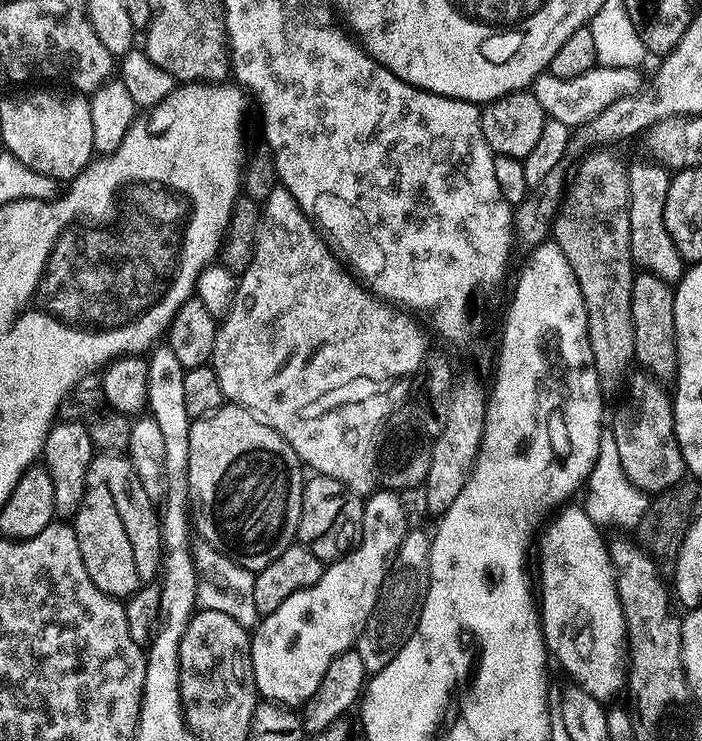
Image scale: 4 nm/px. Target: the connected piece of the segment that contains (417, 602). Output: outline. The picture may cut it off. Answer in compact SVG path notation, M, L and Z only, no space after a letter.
M409 530L402 538L402 546L393 558L392 565L388 567L388 573L380 587L378 602L354 645L358 658L362 658L362 666L366 666L370 674L380 672L382 666L390 666L398 650L406 646L406 642L418 626L428 589L428 559L431 545L427 531L424 533Z

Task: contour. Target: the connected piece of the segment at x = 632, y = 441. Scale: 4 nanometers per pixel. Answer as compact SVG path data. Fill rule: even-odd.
M640 370L633 371L631 376L626 388L632 391L632 397L621 406L620 425L614 428L618 458L622 458L622 470L626 470L626 478L630 478L638 490L649 494L668 492L686 476L684 459L672 421L672 406L666 392L664 396L660 389L663 387L651 376Z

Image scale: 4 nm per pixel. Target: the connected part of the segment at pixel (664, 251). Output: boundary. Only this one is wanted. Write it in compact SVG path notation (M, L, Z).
M659 162L636 164L627 169L628 209L630 210L630 250L632 262L637 269L653 272L660 280L679 281L686 271L686 262L681 259L672 239L666 234L664 210L666 190L670 179L669 169Z

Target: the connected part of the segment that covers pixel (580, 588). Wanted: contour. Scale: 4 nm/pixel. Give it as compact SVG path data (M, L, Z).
M572 507L555 513L556 521L549 526L548 537L544 540L540 580L538 576L544 642L555 663L557 660L568 671L575 687L596 700L608 702L611 696L623 693L626 688L626 618L616 589L612 553L606 540L604 544L605 533L584 513L583 507Z

